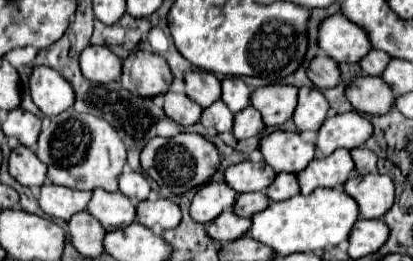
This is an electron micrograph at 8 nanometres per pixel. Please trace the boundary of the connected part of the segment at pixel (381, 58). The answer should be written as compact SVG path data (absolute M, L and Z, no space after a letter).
M373 49L367 57L359 61L359 65L363 69L363 75L381 75L385 71L385 65L389 65L389 61L391 61L389 53Z

